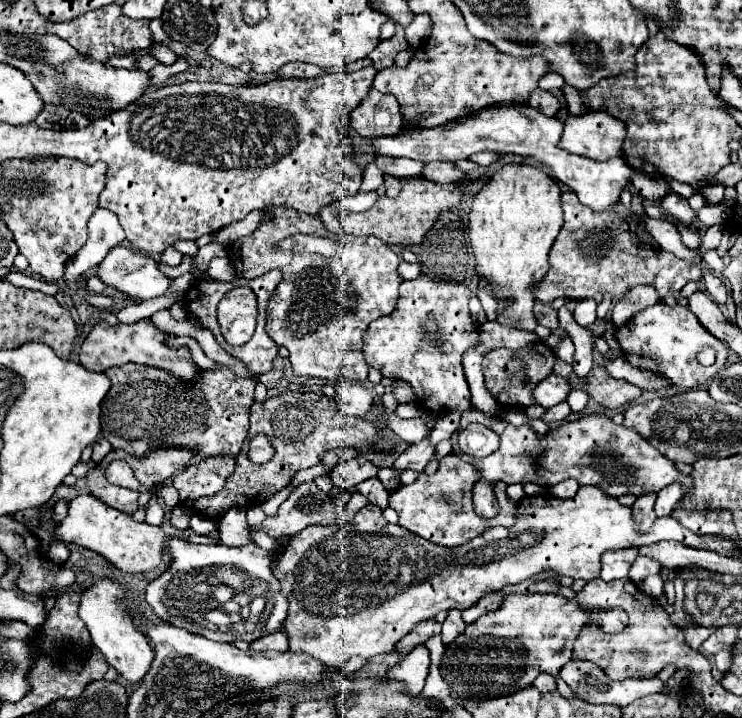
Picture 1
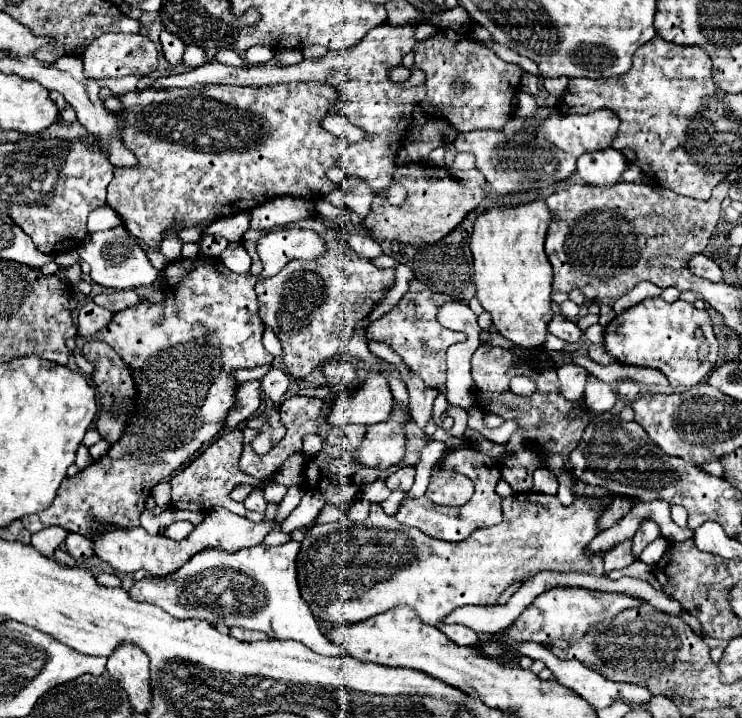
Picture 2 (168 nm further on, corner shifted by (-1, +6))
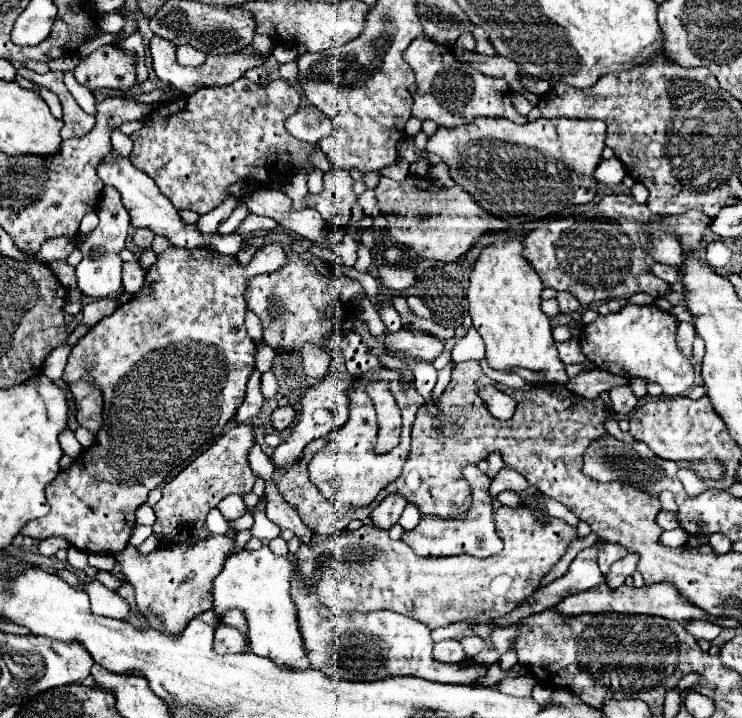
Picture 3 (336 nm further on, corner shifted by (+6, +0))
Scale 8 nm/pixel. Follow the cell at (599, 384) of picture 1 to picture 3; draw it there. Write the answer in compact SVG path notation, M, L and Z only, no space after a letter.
M621 385L621 387L613 387L609 391L611 397L611 409L615 413L631 413L637 407L637 397L633 395L629 385Z

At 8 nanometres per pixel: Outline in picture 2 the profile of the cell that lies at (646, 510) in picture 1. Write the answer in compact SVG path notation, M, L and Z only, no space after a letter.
M644 521L644 523L640 525L640 529L638 529L638 533L636 533L634 539L632 539L632 543L634 543L634 547L632 547L632 555L638 559L640 553L646 549L646 545L652 543L658 535L660 535L658 525L656 525L654 521Z

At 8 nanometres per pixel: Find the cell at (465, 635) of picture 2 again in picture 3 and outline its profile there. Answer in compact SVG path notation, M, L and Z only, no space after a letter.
M443 639L435 643L433 657L441 659L443 663L459 663L465 659L465 651L457 639Z

